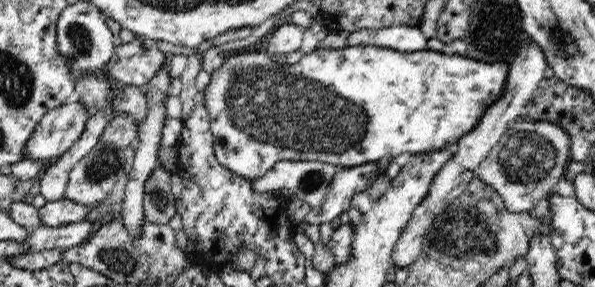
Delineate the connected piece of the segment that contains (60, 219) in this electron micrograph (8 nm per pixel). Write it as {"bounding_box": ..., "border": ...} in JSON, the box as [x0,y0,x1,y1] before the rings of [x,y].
{"bounding_box":[38,198,90,227],"border":[[[62,198],[60,201],[46,202],[38,210],[38,220],[40,226],[58,227],[70,223],[82,221],[82,217],[90,211],[88,206],[72,202],[68,198]]]}

